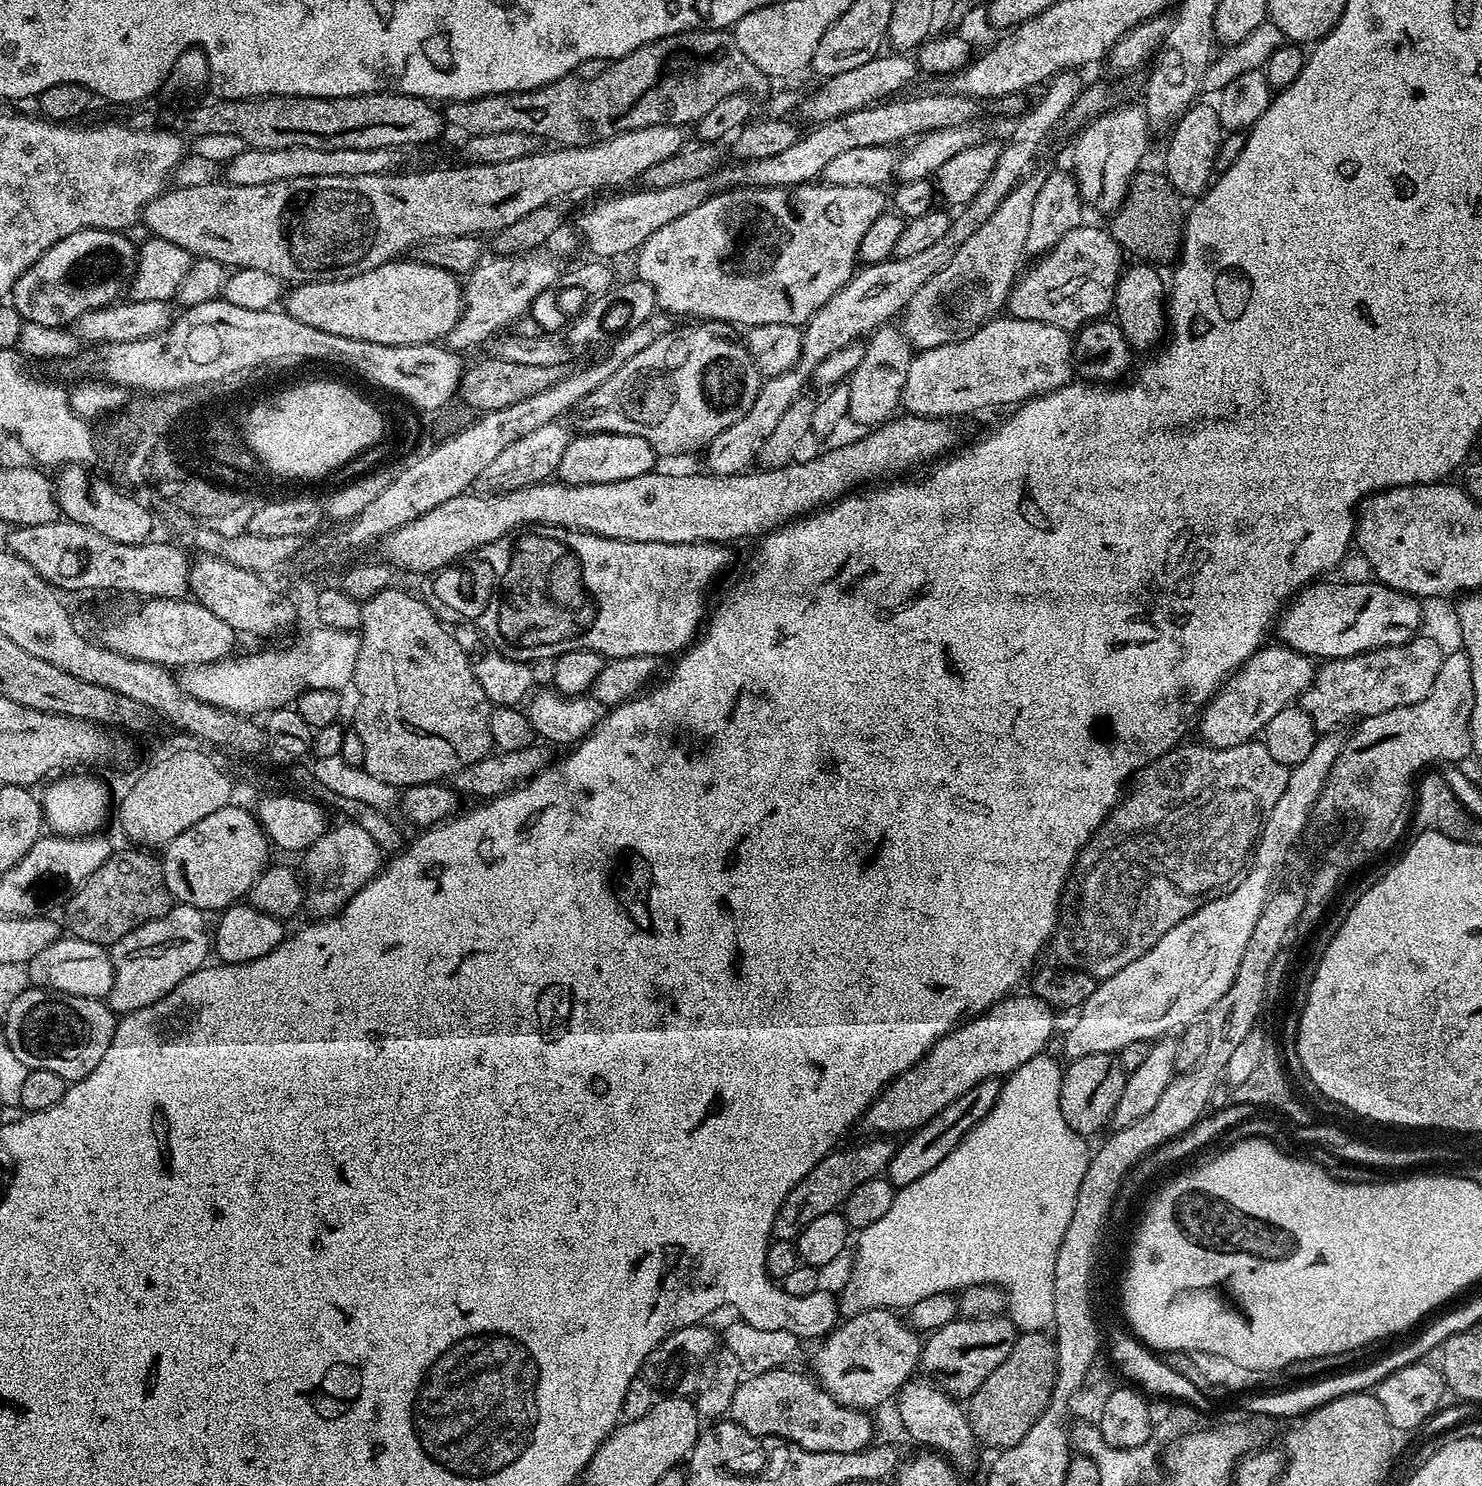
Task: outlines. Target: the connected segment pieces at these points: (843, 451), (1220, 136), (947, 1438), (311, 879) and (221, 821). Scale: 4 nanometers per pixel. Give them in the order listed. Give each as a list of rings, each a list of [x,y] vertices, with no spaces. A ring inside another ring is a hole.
[[[904,414],[901,417],[901,420],[893,418],[873,427],[865,431],[868,433],[861,440],[856,440],[853,444],[844,444],[841,448],[832,448],[829,452],[814,457],[813,460],[802,462],[800,460],[781,468],[765,467],[761,470],[762,472],[745,470],[734,473],[732,476],[711,474],[675,476],[672,472],[653,470],[646,474],[638,474],[638,478],[626,478],[622,482],[609,484],[545,482],[513,492],[483,494],[484,496],[465,494],[458,498],[450,498],[450,502],[442,502],[442,506],[434,506],[434,510],[422,514],[422,518],[414,518],[414,522],[403,524],[401,528],[394,530],[383,541],[384,552],[400,568],[409,568],[412,572],[435,574],[440,569],[455,565],[461,558],[475,553],[476,549],[481,548],[482,545],[515,533],[525,526],[573,528],[576,532],[593,532],[615,540],[666,542],[667,544],[727,545],[728,540],[740,540],[743,536],[760,538],[771,532],[773,528],[779,528],[790,520],[815,512],[831,504],[832,501],[839,500],[841,496],[847,496],[857,486],[863,485],[868,476],[876,472],[900,474],[903,473],[900,471],[904,468],[912,468],[923,460],[939,461],[957,447],[956,432],[948,425],[951,423],[947,419],[911,414]]]
[[[1197,102],[1187,108],[1182,118],[1176,121],[1171,129],[1172,137],[1168,140],[1168,149],[1164,152],[1166,175],[1171,184],[1176,187],[1181,197],[1199,198],[1208,191],[1213,179],[1215,159],[1226,135],[1226,129],[1220,125],[1220,113],[1203,102]]]
[[[913,1378],[906,1381],[900,1387],[894,1400],[896,1412],[900,1415],[900,1420],[904,1423],[909,1438],[924,1444],[920,1446],[925,1449],[943,1454],[953,1465],[959,1466],[961,1469],[970,1467],[972,1455],[975,1454],[976,1448],[978,1449],[978,1441],[976,1435],[972,1433],[967,1411],[961,1405],[959,1408],[956,1405],[959,1403],[949,1396],[939,1384],[928,1378],[923,1379]]]
[[[353,822],[333,823],[328,831],[303,853],[304,908],[313,912],[313,917],[327,918],[343,912],[344,908],[371,880],[375,880],[382,867],[382,853],[370,834]]]
[[[229,802],[224,808],[215,810],[200,822],[195,822],[184,833],[178,834],[163,849],[162,863],[166,886],[173,901],[194,906],[205,914],[219,913],[247,897],[254,882],[262,875],[265,868],[269,867],[268,848],[270,849],[270,841],[255,815],[249,809],[247,812],[246,809],[239,808],[236,802]]]

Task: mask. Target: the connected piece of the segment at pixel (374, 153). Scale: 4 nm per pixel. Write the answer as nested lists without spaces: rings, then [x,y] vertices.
[[[290,146],[286,150],[266,150],[245,147],[242,154],[227,161],[222,168],[225,181],[234,186],[262,186],[270,182],[282,182],[294,178],[358,178],[391,173],[392,164],[400,164],[406,156],[403,148],[379,148],[378,150],[310,150],[310,146]]]

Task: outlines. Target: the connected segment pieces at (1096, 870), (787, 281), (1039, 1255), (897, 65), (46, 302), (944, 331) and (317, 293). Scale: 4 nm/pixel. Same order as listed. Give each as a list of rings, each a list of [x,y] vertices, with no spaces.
[[[1184,742],[1171,748],[1165,756],[1159,756],[1157,760],[1147,764],[1135,777],[1127,795],[1108,815],[1104,825],[1094,836],[1091,836],[1088,845],[1080,851],[1080,856],[1077,858],[1075,866],[1072,867],[1070,879],[1065,887],[1060,905],[1060,918],[1050,941],[1050,952],[1052,948],[1053,954],[1060,959],[1057,961],[1061,965],[1082,970],[1086,974],[1096,977],[1097,981],[1118,974],[1118,970],[1122,970],[1122,966],[1130,966],[1130,962],[1142,958],[1142,954],[1146,954],[1146,950],[1150,950],[1150,946],[1154,946],[1154,942],[1158,942],[1158,938],[1162,938],[1162,934],[1174,930],[1174,926],[1178,926],[1178,922],[1182,922],[1190,914],[1197,912],[1204,904],[1209,904],[1211,900],[1217,900],[1223,896],[1226,889],[1235,885],[1247,869],[1256,842],[1260,839],[1260,833],[1263,832],[1264,824],[1268,821],[1270,810],[1274,810],[1278,798],[1282,798],[1282,794],[1286,790],[1290,768],[1278,762],[1263,742],[1249,742],[1229,748],[1214,748],[1201,746],[1199,743],[1196,743],[1197,745],[1188,743]]]
[[[809,182],[798,184],[794,188],[730,188],[727,192],[720,192],[716,196],[711,196],[702,206],[694,206],[686,214],[674,218],[674,222],[666,222],[662,230],[650,234],[646,242],[635,253],[636,272],[638,280],[642,283],[649,283],[654,288],[656,295],[656,307],[673,317],[698,316],[703,321],[720,320],[733,326],[746,324],[749,329],[760,324],[786,323],[803,326],[812,315],[834,294],[838,294],[849,279],[851,279],[858,268],[859,246],[862,238],[866,235],[866,230],[871,226],[876,218],[886,212],[886,196],[880,188],[870,186],[838,186],[828,184],[819,188],[819,183]]]
[[[1041,1054],[1036,1057],[1030,1058],[1022,1066],[1018,1066],[1011,1073],[1006,1076],[1003,1081],[1000,1093],[997,1096],[997,1101],[994,1102],[993,1108],[981,1121],[978,1121],[969,1132],[962,1137],[954,1150],[950,1150],[950,1154],[946,1154],[946,1158],[942,1158],[942,1162],[938,1162],[938,1166],[934,1166],[934,1170],[930,1170],[926,1174],[922,1174],[922,1178],[918,1178],[914,1182],[910,1182],[910,1186],[905,1188],[896,1189],[896,1197],[894,1202],[890,1202],[890,1210],[886,1210],[886,1214],[882,1214],[882,1218],[878,1218],[878,1222],[874,1222],[874,1226],[866,1226],[859,1229],[857,1238],[854,1240],[854,1248],[856,1244],[856,1265],[852,1268],[852,1277],[848,1280],[848,1292],[856,1299],[856,1308],[863,1310],[865,1308],[887,1308],[889,1310],[907,1310],[911,1308],[914,1302],[922,1302],[922,1298],[930,1298],[930,1294],[942,1294],[943,1292],[955,1293],[962,1288],[969,1288],[975,1284],[993,1284],[996,1288],[999,1288],[1006,1297],[1006,1315],[1013,1324],[1016,1325],[1020,1332],[1042,1332],[1053,1327],[1056,1315],[1054,1314],[1054,1306],[1056,1305],[1056,1299],[1054,1298],[1054,1262],[1056,1261],[1056,1255],[1058,1254],[1058,1246],[1062,1246],[1062,1238],[1066,1234],[1066,1226],[1070,1226],[1070,1218],[1074,1214],[1074,1206],[1076,1205],[1076,1199],[1078,1198],[1078,1186],[1082,1186],[1082,1178],[1086,1174],[1088,1169],[1088,1161],[1090,1159],[1090,1147],[1088,1148],[1089,1141],[1078,1135],[1074,1130],[1070,1130],[1070,1126],[1066,1126],[1066,1118],[1062,1118],[1062,1106],[1060,1105],[1060,1083],[1064,1077],[1062,1071],[1062,1064],[1059,1064],[1054,1057],[1048,1056],[1049,1054]]]
[[[881,54],[870,58],[870,62],[858,66],[855,70],[846,70],[846,74],[838,74],[825,81],[826,86],[820,88],[808,100],[808,116],[812,122],[833,120],[835,116],[841,116],[847,112],[853,112],[859,108],[867,108],[877,102],[887,101],[895,97],[904,88],[907,80],[918,76],[918,64],[908,54]]]
[[[87,228],[78,230],[62,242],[54,242],[30,270],[18,278],[10,303],[21,320],[56,328],[72,326],[87,311],[117,303],[136,273],[137,245],[120,230]]]
[[[1025,175],[1014,185],[994,214],[905,305],[902,328],[913,349],[923,350],[962,342],[962,338],[970,338],[970,334],[1005,311],[1008,295],[1012,293],[1012,285],[1021,271],[1020,259],[1026,256],[1026,234],[1029,233],[1034,202],[1044,180],[1043,175],[1032,175]]]
[[[419,258],[408,259],[390,260],[366,274],[358,274],[345,280],[309,280],[297,283],[293,287],[296,289],[289,296],[287,293],[286,310],[291,316],[298,318],[298,322],[306,322],[306,326],[314,326],[318,330],[326,330],[326,334],[338,334],[342,338],[354,338],[362,342],[406,346],[443,341],[464,310],[461,281],[453,272],[425,264]]]

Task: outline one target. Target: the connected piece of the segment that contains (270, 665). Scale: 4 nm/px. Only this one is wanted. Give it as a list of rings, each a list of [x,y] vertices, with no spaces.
[[[314,626],[305,636],[300,636],[288,652],[258,652],[254,656],[239,656],[227,660],[215,660],[213,664],[196,664],[193,668],[185,668],[179,673],[178,681],[187,696],[198,698],[198,702],[206,702],[215,708],[225,708],[228,712],[236,712],[239,716],[255,717],[255,712],[267,714],[275,708],[289,707],[297,696],[308,688],[314,690],[334,690],[340,692],[352,684],[354,662],[358,662],[360,649],[359,631],[344,631],[340,628]]]

